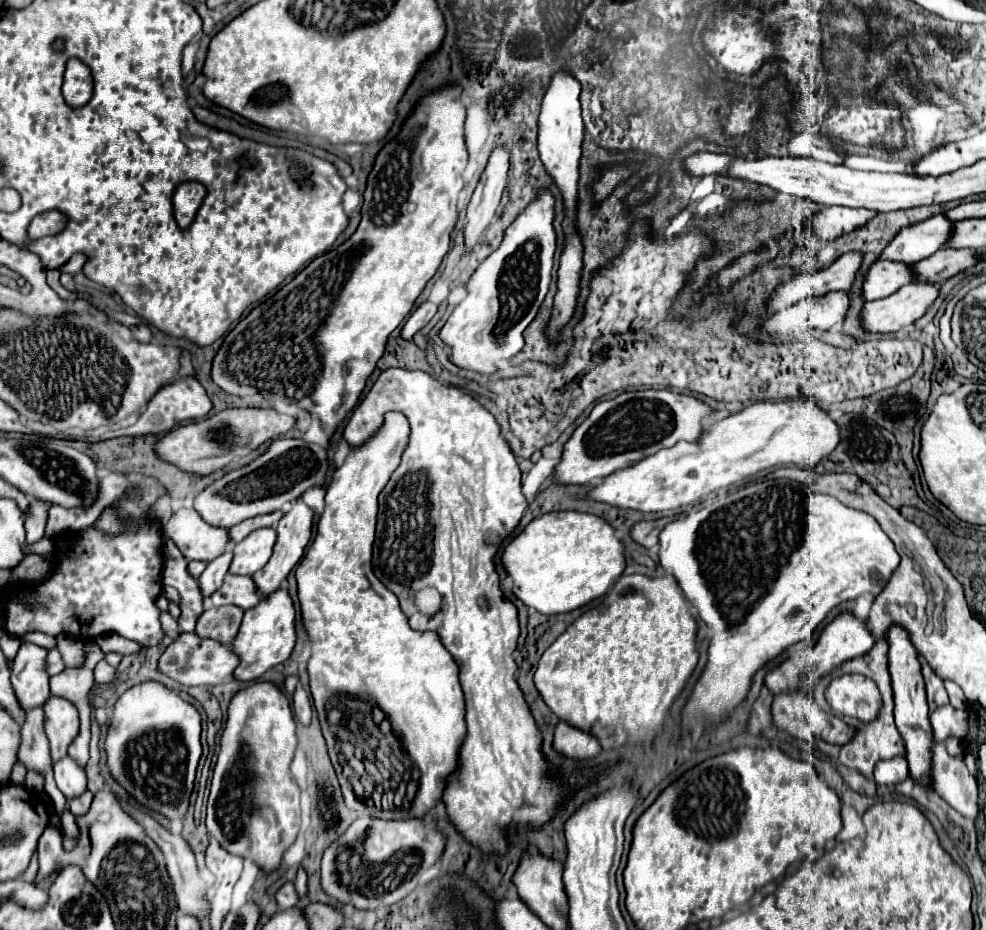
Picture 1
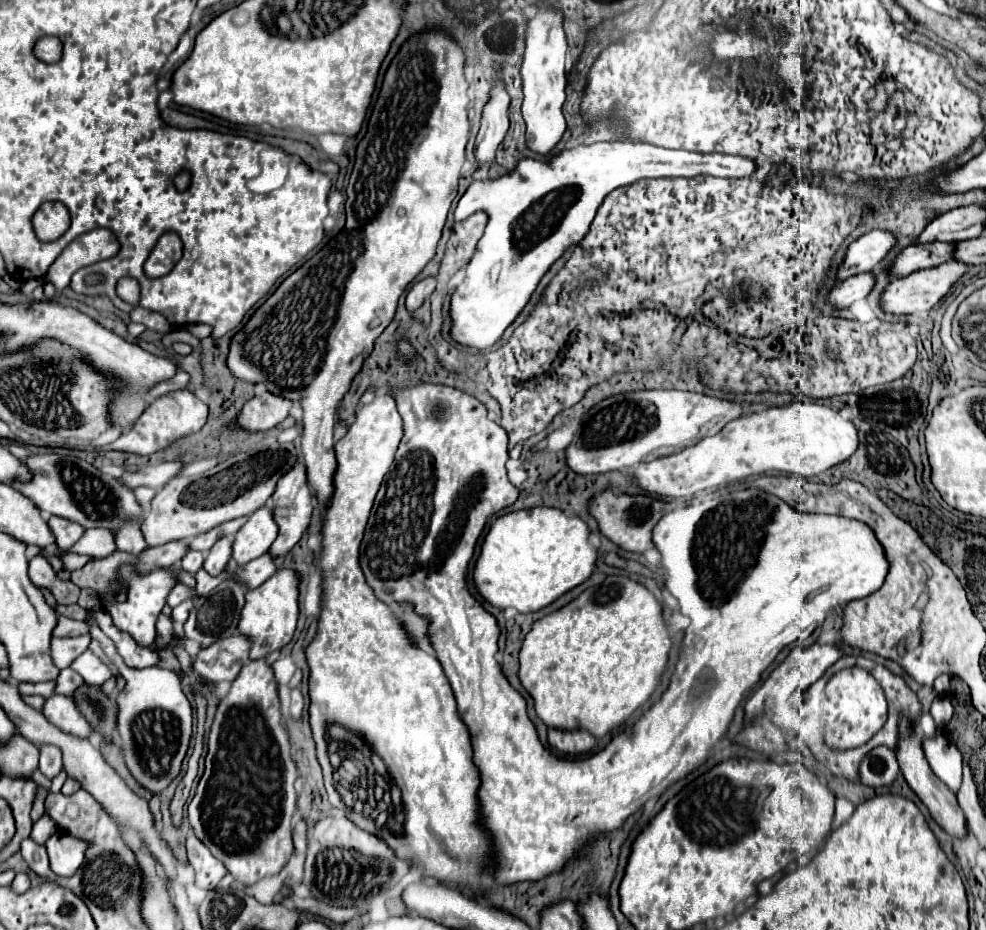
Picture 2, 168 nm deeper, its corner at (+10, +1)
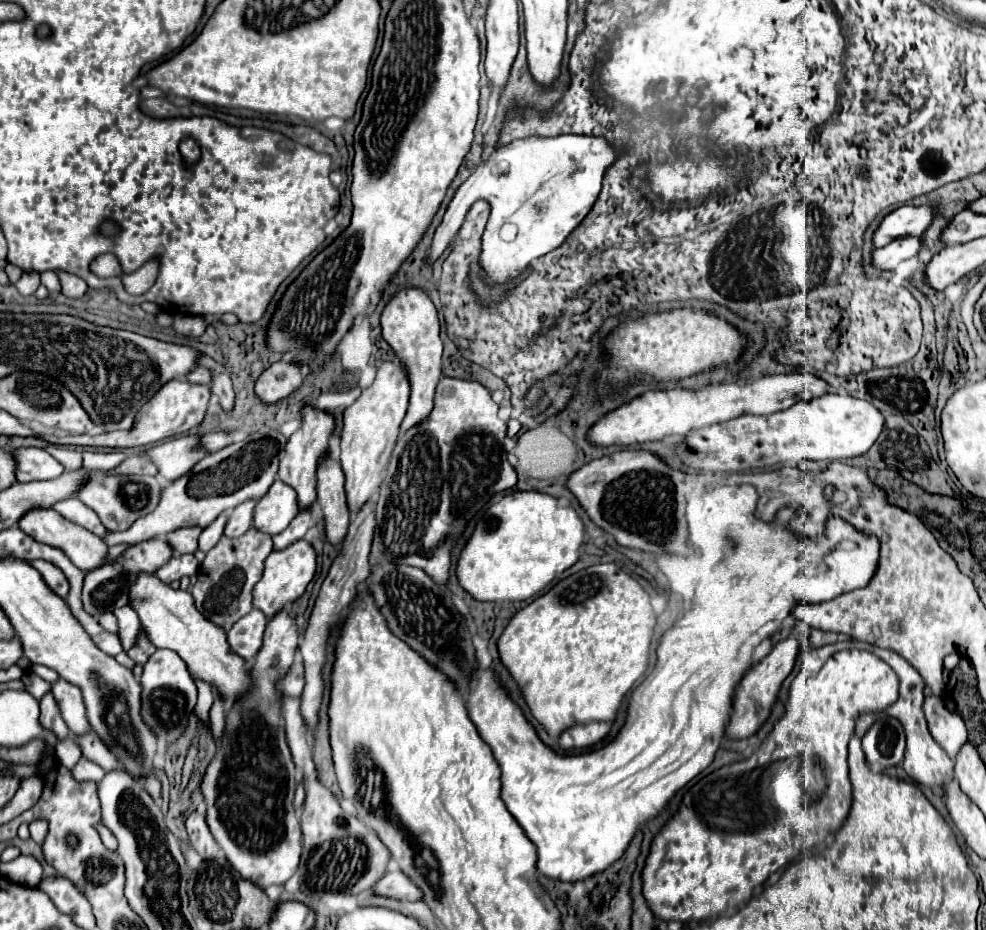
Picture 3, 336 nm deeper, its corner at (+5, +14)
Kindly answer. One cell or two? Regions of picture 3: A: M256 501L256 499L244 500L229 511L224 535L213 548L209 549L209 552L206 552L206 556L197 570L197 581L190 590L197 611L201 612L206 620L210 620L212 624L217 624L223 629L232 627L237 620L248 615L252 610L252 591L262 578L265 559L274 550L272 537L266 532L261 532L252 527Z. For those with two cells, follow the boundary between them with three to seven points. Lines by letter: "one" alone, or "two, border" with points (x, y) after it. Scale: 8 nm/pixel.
A: two, border (251, 527), (237, 537), (224, 535)

